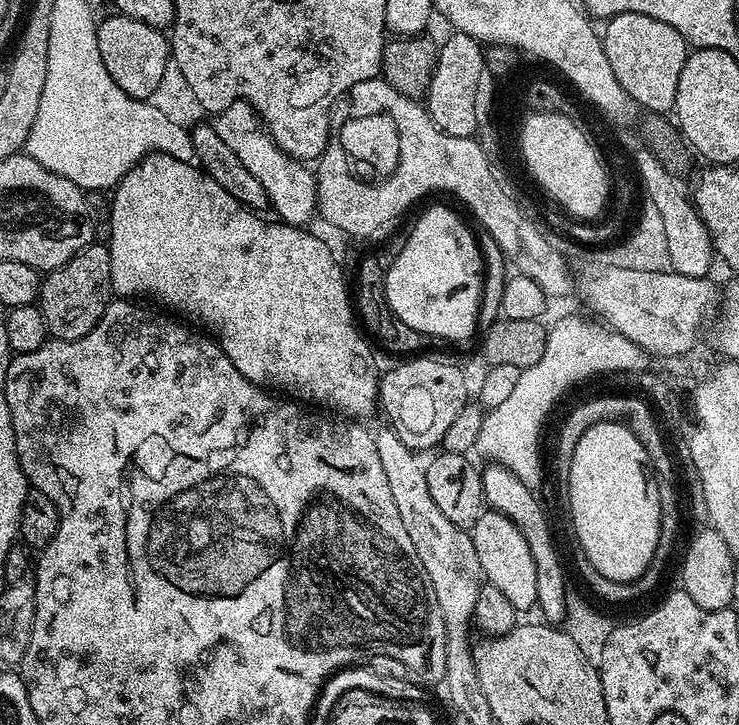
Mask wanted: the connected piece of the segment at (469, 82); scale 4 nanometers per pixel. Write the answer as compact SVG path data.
M458 31L451 33L445 44L439 45L436 53L436 69L430 78L426 93L428 116L446 134L472 136L478 127L478 113L474 110L474 94L480 75L485 75L485 53L481 41Z

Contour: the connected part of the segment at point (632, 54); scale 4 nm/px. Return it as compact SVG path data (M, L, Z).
M623 12L605 24L608 25L602 28L604 53L610 62L610 70L614 70L614 78L622 82L622 90L626 90L643 111L645 108L648 112L656 112L652 114L671 113L676 107L678 78L690 51L688 41L674 30L674 26L666 26L666 22L658 22L658 18L646 14Z

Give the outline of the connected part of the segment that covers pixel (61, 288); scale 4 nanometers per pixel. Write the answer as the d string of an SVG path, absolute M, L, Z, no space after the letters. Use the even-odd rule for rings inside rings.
M90 243L78 250L78 254L70 258L70 262L58 266L40 281L38 306L42 310L42 318L46 318L49 337L58 340L80 340L90 334L113 296L107 243Z

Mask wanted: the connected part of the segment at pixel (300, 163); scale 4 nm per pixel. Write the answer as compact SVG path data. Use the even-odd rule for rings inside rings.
M236 100L226 110L215 113L211 121L214 130L221 136L222 142L230 146L233 154L238 154L242 166L262 182L266 190L271 211L276 211L281 221L293 226L307 225L307 220L317 215L316 173L303 160L287 156L272 140L272 135L264 127L258 113L245 100Z

